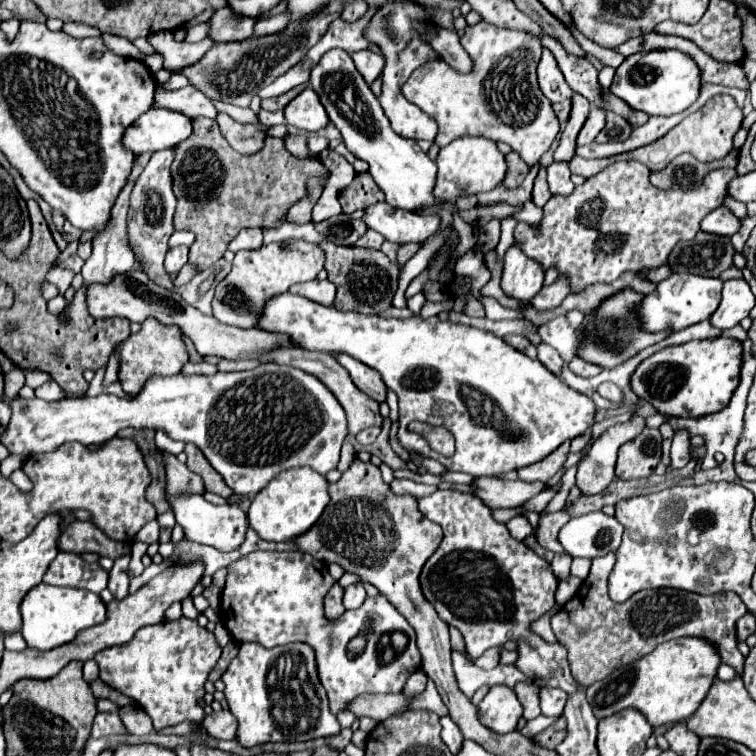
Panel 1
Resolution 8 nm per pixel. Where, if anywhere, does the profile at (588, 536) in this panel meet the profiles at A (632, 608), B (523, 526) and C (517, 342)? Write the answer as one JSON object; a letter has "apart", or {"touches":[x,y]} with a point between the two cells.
{"A":{"touches":[603,555]},"B":"apart","C":"apart"}

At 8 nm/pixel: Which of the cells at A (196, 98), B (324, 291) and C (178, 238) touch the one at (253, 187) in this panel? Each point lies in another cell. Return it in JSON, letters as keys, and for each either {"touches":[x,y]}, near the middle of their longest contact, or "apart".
{"A":{"touches":[204,117]},"B":"apart","C":{"touches":[188,231]}}

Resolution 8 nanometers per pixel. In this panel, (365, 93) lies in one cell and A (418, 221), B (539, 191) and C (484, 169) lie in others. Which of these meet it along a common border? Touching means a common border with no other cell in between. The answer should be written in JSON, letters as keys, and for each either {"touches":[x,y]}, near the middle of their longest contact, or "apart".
{"A":{"touches":[402,209]},"B":"apart","C":{"touches":[435,184]}}

